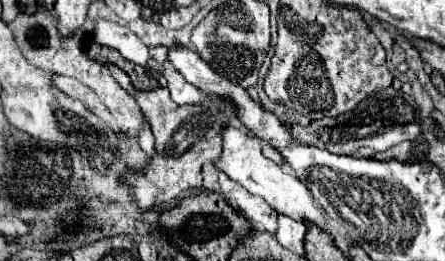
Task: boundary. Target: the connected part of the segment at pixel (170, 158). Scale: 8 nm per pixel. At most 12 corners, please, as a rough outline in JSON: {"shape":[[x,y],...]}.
{"shape":[[163,88],[133,94],[157,156],[129,176],[141,210],[201,188],[201,168],[221,156],[227,100],[173,106]]}

